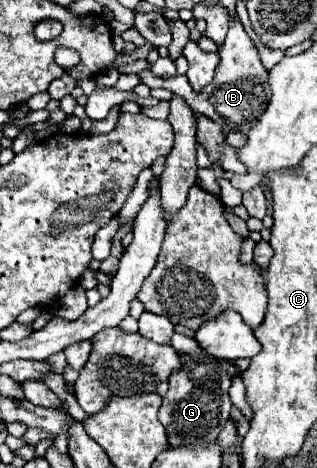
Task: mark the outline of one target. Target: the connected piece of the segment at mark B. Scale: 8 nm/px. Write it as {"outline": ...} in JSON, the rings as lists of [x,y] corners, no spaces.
{"outline":[[[230,21],[230,31],[220,47],[220,65],[216,69],[214,87],[204,87],[204,91],[195,93],[186,75],[176,75],[176,77],[162,79],[148,75],[148,69],[142,71],[140,75],[144,75],[144,83],[148,87],[166,87],[170,89],[174,95],[181,96],[188,105],[192,105],[192,111],[198,115],[204,115],[212,121],[224,123],[226,131],[242,131],[248,133],[256,119],[260,119],[262,111],[268,105],[270,99],[270,87],[266,85],[268,81],[268,71],[262,67],[256,45],[252,43],[252,39],[246,35],[244,27],[240,21]]]}

